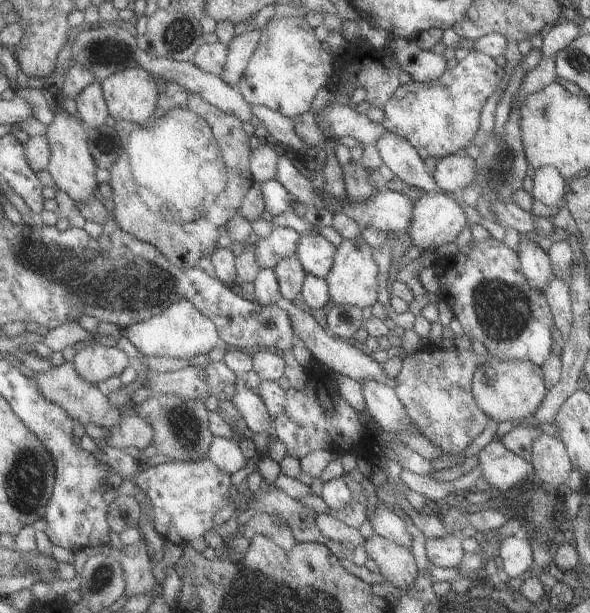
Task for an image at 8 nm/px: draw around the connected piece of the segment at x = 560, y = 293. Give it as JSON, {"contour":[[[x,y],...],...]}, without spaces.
{"contour":[[[554,275],[546,287],[542,289],[544,298],[548,303],[548,307],[552,311],[554,317],[554,325],[562,334],[562,339],[566,342],[570,327],[572,327],[572,311],[569,297],[569,284],[560,279],[558,275]]]}

